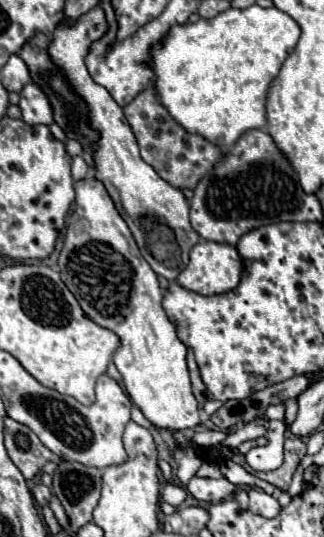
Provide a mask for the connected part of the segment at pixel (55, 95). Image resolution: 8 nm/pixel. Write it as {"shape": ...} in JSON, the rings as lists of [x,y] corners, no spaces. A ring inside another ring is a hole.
{"shape":[[[37,34],[35,38],[31,38],[19,52],[19,58],[27,64],[31,80],[43,90],[43,94],[47,96],[51,108],[53,108],[53,118],[57,122],[57,126],[65,132],[65,136],[69,140],[77,140],[85,152],[91,152],[95,148],[95,144],[99,142],[99,132],[95,132],[95,128],[91,128],[91,118],[89,118],[89,108],[87,102],[75,92],[75,88],[71,88],[65,72],[51,60],[49,52],[49,38],[45,34]]]}

